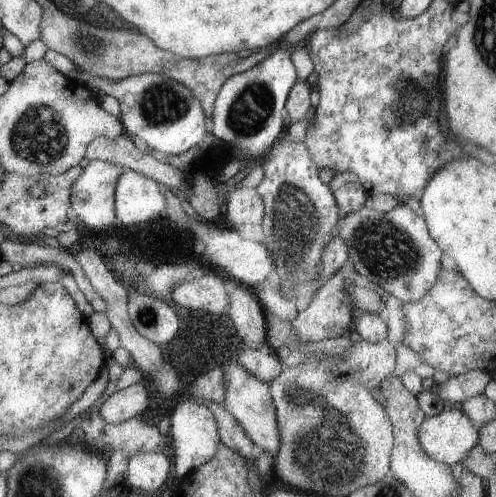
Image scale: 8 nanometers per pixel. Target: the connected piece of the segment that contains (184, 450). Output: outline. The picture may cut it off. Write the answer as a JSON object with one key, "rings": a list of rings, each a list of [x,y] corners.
{"rings":[[[193,398],[179,400],[179,404],[173,406],[173,412],[169,414],[169,446],[173,448],[173,474],[179,480],[185,480],[191,472],[199,470],[203,464],[213,460],[217,454],[221,440],[219,440],[219,426],[213,418],[211,410],[201,402]]]}

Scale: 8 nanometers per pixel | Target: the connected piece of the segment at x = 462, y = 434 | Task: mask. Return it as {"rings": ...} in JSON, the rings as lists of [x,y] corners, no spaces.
{"rings":[[[445,408],[437,416],[425,418],[417,436],[425,454],[447,466],[461,464],[479,444],[475,424],[467,418],[467,414],[453,408]]]}

